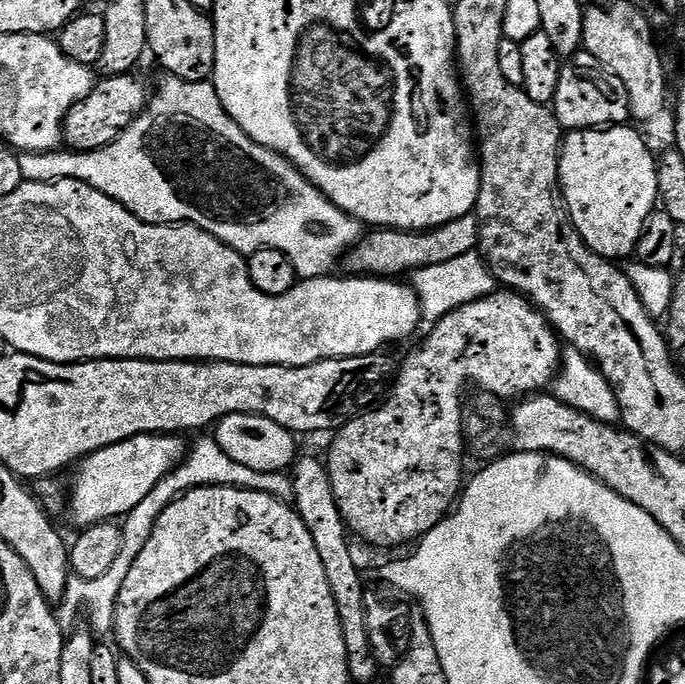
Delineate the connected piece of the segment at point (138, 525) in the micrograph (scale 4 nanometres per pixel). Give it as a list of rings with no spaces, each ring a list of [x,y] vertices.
[[[200,434],[196,441],[191,441],[187,449],[184,460],[134,510],[130,510],[128,515],[123,517],[122,527],[124,537],[122,538],[122,551],[118,554],[118,559],[110,565],[110,570],[102,574],[102,578],[87,580],[78,575],[73,575],[68,581],[68,589],[64,595],[64,604],[67,607],[81,608],[88,615],[87,627],[91,629],[97,637],[104,636],[113,631],[116,627],[116,607],[118,606],[118,594],[122,590],[122,582],[126,582],[126,574],[130,574],[130,566],[134,566],[134,558],[142,554],[142,546],[150,542],[150,534],[154,534],[154,526],[158,518],[162,518],[162,510],[166,506],[173,504],[179,496],[194,490],[195,488],[249,488],[255,492],[265,492],[271,496],[288,498],[292,496],[292,477],[284,472],[259,472],[250,470],[250,466],[242,466],[242,462],[234,462],[222,446],[218,446],[215,435]]]

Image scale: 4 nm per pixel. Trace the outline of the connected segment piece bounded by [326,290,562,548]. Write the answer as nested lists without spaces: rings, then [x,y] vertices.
[[[492,292],[446,314],[431,328],[428,341],[405,358],[388,401],[365,416],[353,415],[331,437],[332,449],[326,455],[334,498],[349,533],[380,548],[396,548],[399,544],[411,545],[419,541],[453,511],[462,492],[460,471],[464,468],[466,449],[466,407],[460,399],[468,380],[484,384],[485,393],[495,393],[501,400],[512,402],[543,393],[547,389],[544,387],[555,381],[556,373],[562,367],[562,344],[556,329],[549,324],[544,313],[519,292]]]

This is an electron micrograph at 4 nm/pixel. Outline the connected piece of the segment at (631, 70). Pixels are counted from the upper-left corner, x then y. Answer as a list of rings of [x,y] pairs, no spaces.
[[[612,4],[609,8],[591,8],[584,13],[583,51],[589,52],[602,66],[609,68],[618,78],[622,78],[622,86],[626,86],[626,94],[630,98],[632,120],[652,120],[664,108],[664,99],[668,96],[668,80],[664,77],[664,64],[660,61],[660,52],[656,49],[656,40],[652,37],[652,28],[648,20],[632,4]]]

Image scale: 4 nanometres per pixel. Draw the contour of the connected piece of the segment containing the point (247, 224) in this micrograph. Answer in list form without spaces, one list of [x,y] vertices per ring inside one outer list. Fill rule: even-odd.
[[[169,75],[163,79],[144,113],[113,144],[96,152],[23,153],[20,165],[25,181],[50,184],[53,180],[81,180],[114,198],[147,224],[196,224],[245,258],[263,248],[282,250],[300,280],[329,275],[331,268],[362,239],[360,221],[334,206],[286,157],[251,140],[226,114],[212,83],[191,84]]]

